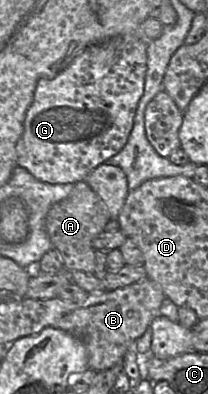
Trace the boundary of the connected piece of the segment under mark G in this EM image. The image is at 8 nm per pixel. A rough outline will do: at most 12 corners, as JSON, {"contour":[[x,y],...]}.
{"contour":[[119,35],[40,79],[16,146],[45,183],[119,153],[147,45]]}

